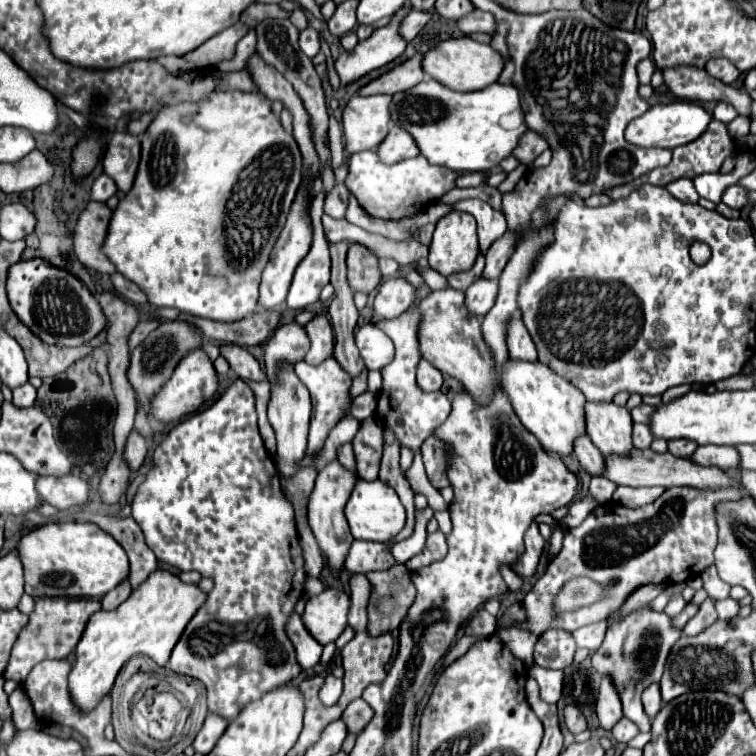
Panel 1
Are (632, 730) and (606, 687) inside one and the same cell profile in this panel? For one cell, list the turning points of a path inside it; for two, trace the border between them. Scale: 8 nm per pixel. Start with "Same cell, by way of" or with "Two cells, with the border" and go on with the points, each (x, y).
Two cells, with the border (609, 734), (612, 732), (612, 729), (618, 724), (618, 721), (621, 721), (622, 717), (625, 716)

